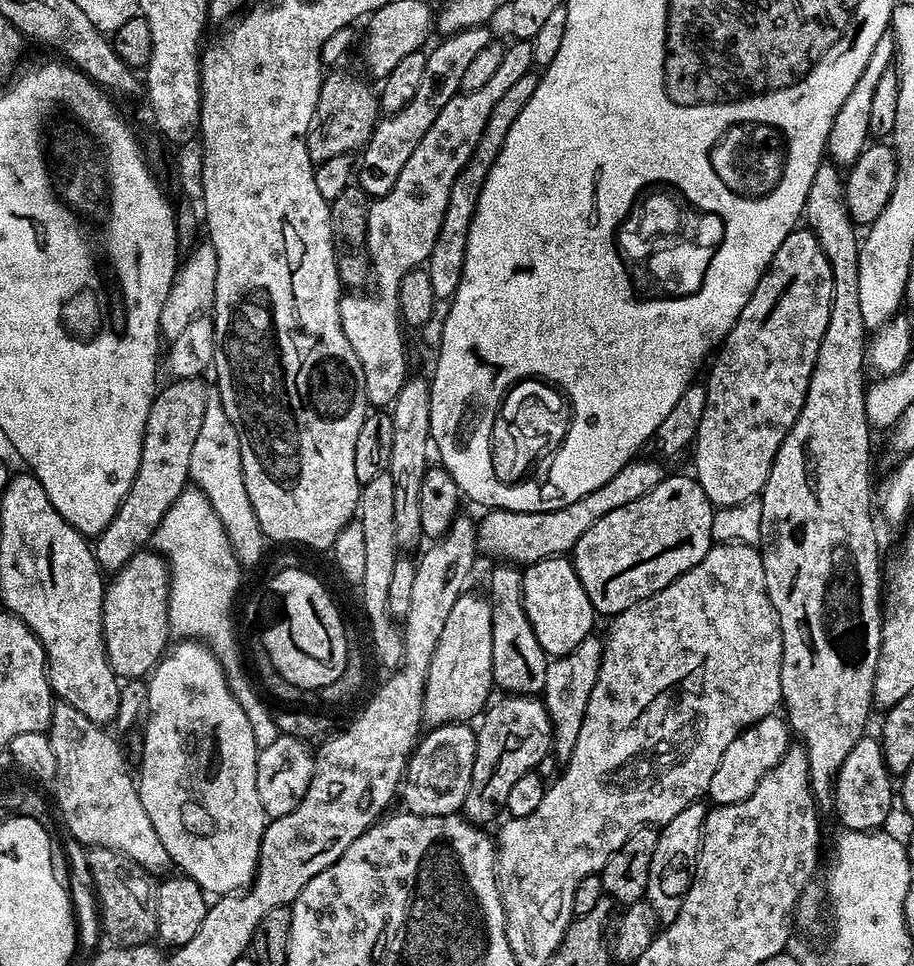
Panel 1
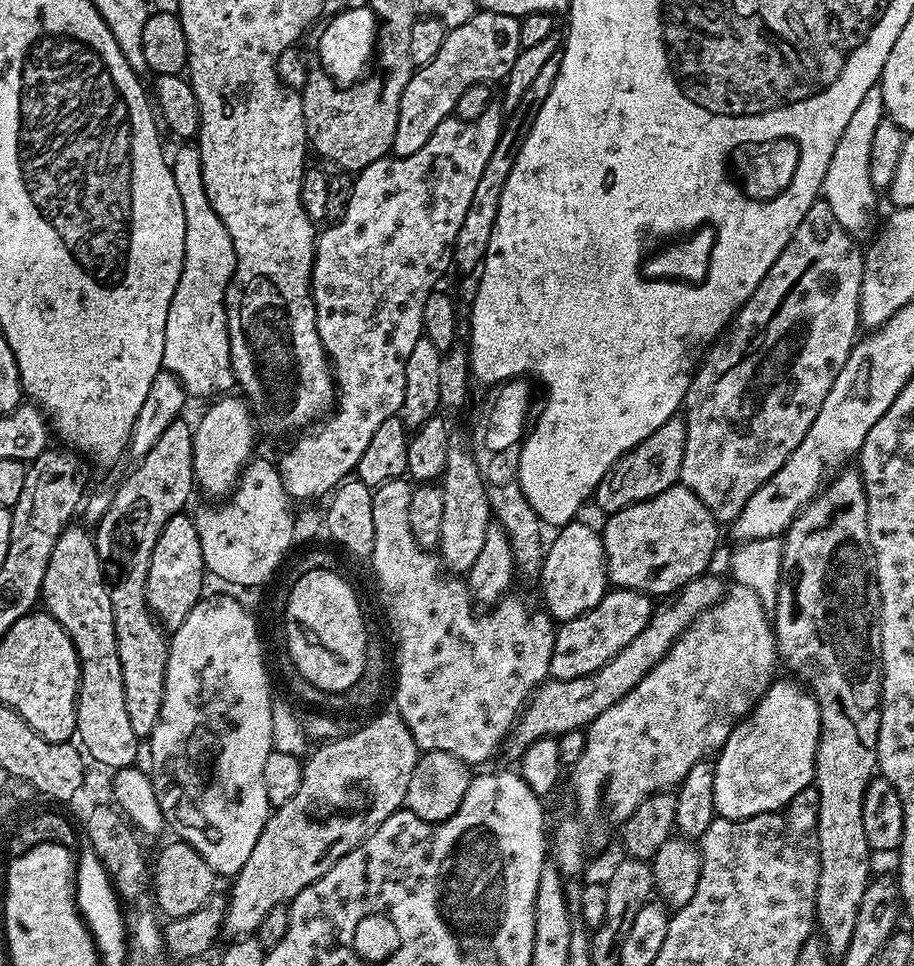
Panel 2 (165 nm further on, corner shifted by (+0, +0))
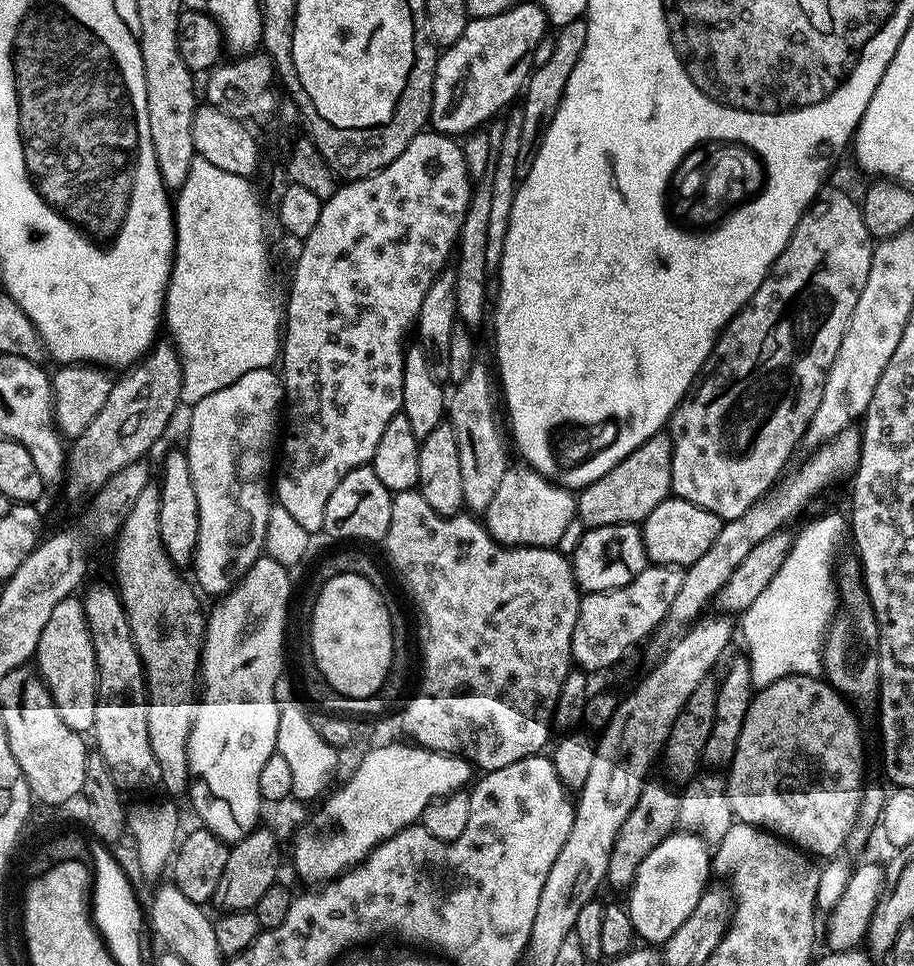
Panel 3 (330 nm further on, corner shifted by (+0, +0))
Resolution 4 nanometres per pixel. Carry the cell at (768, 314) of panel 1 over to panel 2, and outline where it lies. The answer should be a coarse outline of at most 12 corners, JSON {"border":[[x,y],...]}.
{"border":[[823,198],[711,345],[680,483],[718,522],[806,438],[862,328]]}

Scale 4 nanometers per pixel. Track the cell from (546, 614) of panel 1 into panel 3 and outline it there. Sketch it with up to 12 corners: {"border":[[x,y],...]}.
{"border":[[635,524],[581,531],[570,552],[581,593],[626,586],[649,566]]}

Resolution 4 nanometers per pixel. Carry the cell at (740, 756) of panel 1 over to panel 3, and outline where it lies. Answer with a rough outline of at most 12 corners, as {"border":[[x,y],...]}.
{"border":[[827,679],[753,695],[732,815],[813,857],[845,847],[864,732]]}

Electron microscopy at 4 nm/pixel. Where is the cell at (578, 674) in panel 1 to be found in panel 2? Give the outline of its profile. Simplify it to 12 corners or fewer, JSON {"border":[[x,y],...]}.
{"border":[[617,587],[557,627],[549,677],[594,674],[646,630],[653,597]]}

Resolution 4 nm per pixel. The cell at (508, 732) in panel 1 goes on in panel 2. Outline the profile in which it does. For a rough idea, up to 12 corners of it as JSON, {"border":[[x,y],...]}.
{"border":[[695,576],[655,605],[630,646],[589,676],[544,681],[502,745],[587,729],[724,597]]}

